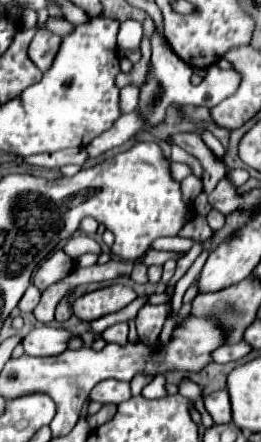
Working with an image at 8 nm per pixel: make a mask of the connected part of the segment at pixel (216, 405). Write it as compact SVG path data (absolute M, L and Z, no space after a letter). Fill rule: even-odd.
M225 390L205 396L205 408L211 414L215 424L229 424L231 422L231 404L229 404L229 394Z

